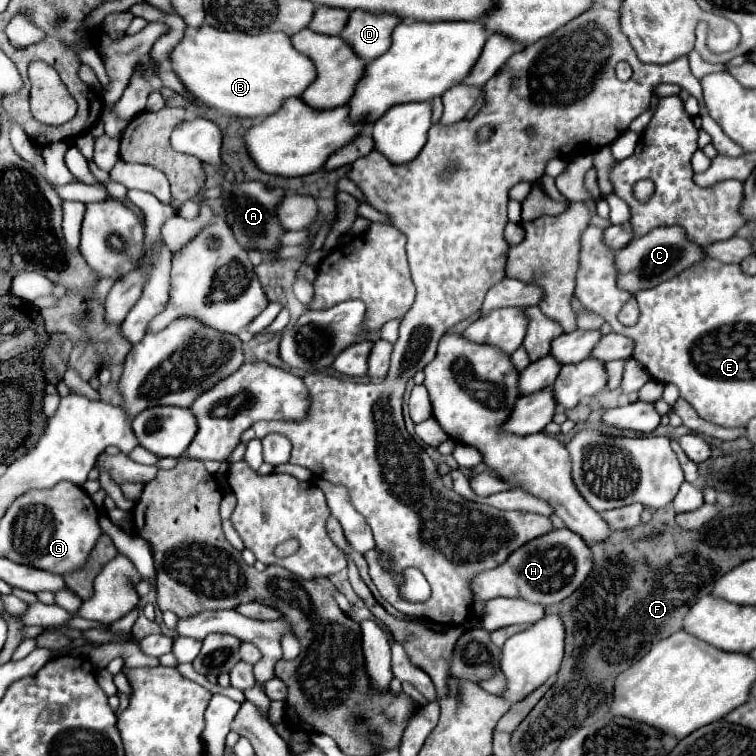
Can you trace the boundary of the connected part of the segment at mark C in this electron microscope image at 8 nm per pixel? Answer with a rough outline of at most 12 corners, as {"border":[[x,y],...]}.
{"border":[[653,228],[615,256],[617,286],[653,288],[703,258],[685,230]]}

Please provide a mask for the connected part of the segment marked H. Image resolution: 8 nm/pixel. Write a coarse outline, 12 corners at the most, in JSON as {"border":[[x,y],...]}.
{"border":[[569,528],[525,542],[471,580],[473,602],[523,598],[547,608],[593,568]]}

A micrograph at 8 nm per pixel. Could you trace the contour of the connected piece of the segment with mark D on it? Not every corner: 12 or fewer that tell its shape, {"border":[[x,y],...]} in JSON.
{"border":[[353,10],[339,34],[371,62],[391,46],[395,14]]}

